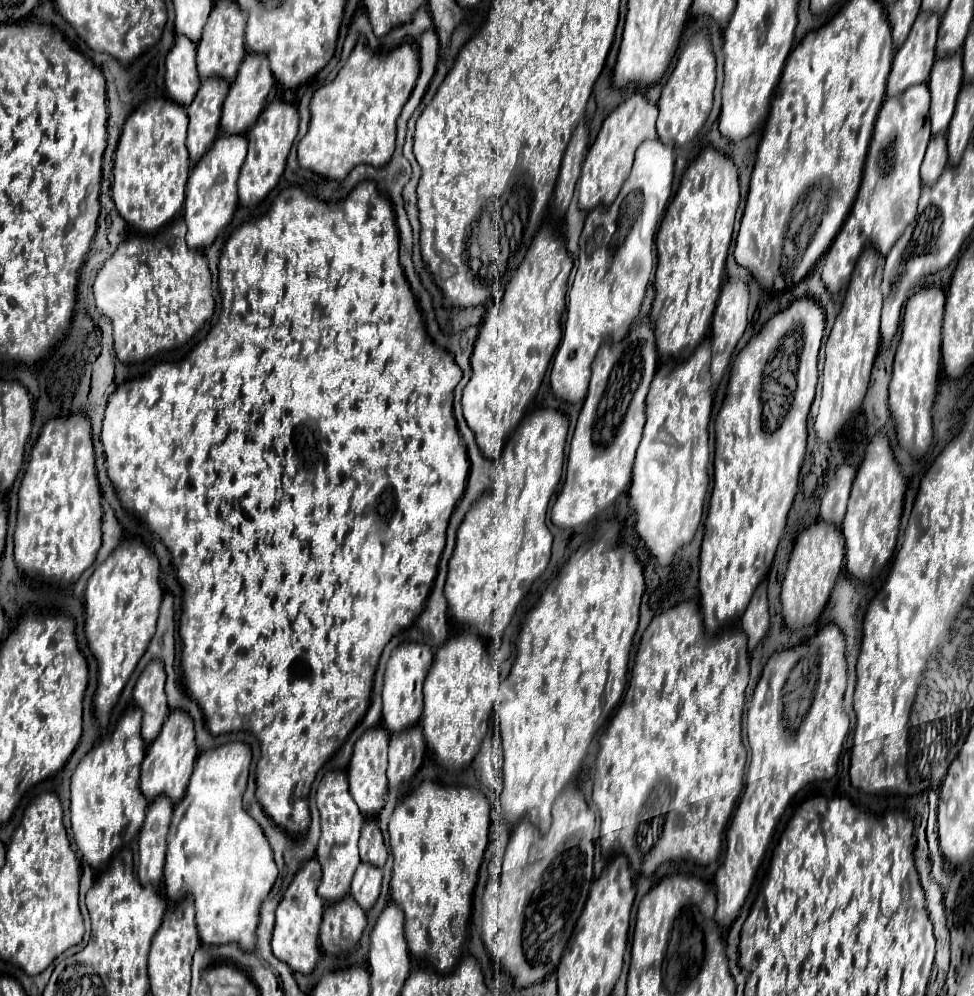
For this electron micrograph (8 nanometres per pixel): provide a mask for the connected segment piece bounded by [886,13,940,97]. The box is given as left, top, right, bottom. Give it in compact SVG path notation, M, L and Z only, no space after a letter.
M920 13L914 21L914 27L898 49L894 57L894 65L888 77L886 95L902 95L908 87L916 83L924 83L930 77L930 69L936 59L936 35L938 35L940 17Z

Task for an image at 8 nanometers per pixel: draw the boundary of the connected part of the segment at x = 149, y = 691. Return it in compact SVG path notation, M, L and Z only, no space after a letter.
M152 661L134 687L134 701L144 713L142 739L146 739L146 745L150 745L158 737L158 731L162 729L162 723L170 713L166 703L164 683L166 683L166 673L162 671L162 663Z

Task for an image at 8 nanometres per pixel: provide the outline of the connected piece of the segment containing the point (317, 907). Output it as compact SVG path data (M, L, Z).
M310 859L302 865L302 869L294 875L290 887L286 889L278 909L276 909L276 925L274 925L274 937L272 937L272 951L274 955L284 961L294 973L308 975L316 969L318 955L320 955L320 943L318 943L318 929L322 923L322 915L326 909L326 903L318 897L316 889L320 883L320 865L316 859Z

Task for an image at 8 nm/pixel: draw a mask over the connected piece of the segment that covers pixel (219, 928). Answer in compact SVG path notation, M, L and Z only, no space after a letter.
M240 741L226 743L200 753L188 791L184 799L174 807L174 817L168 833L166 865L164 865L166 897L172 903L180 903L184 897L190 897L194 901L200 941L204 945L236 943L242 951L254 951L258 915L278 875L266 835L262 833L260 825L242 807L242 793L248 781L250 759L252 759L250 747Z

